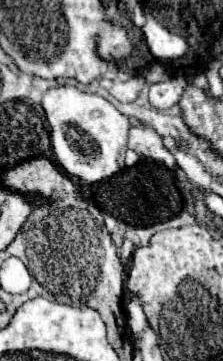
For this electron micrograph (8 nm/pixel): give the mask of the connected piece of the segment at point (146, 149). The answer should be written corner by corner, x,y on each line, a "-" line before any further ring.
140,125
140,127
132,127
130,129
130,139
128,139
128,147
134,149
140,155
148,155
152,159
158,161
160,149
162,149
162,137
148,125

